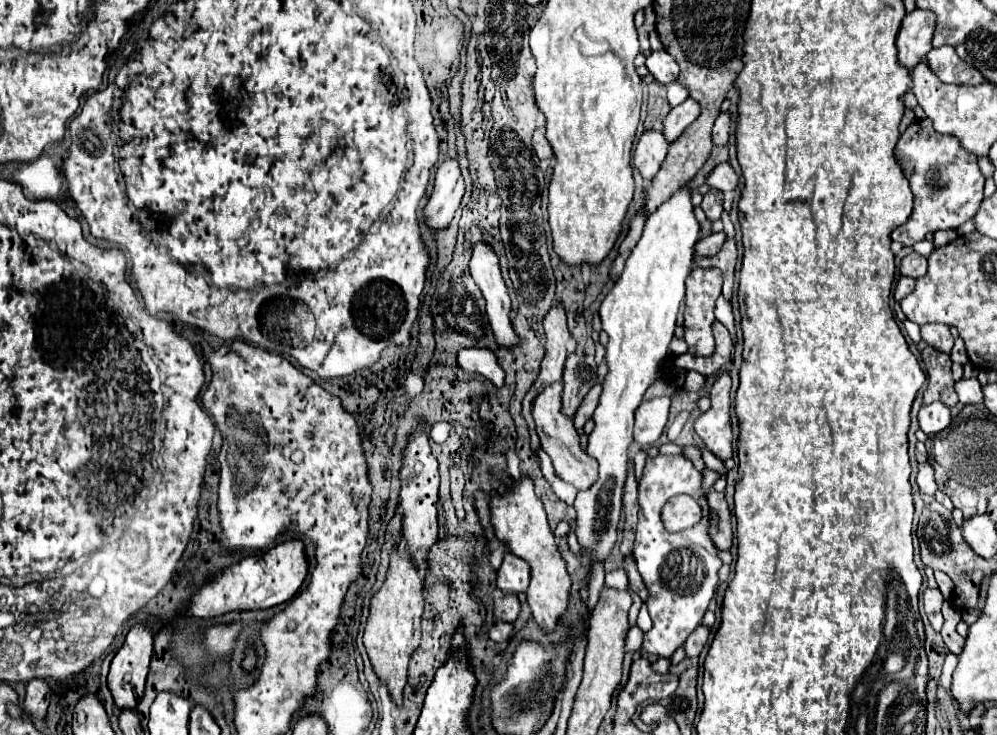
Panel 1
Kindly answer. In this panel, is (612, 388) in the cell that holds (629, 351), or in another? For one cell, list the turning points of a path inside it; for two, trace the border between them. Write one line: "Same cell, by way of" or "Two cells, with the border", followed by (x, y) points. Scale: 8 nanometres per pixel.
Same cell, by way of (619, 370)

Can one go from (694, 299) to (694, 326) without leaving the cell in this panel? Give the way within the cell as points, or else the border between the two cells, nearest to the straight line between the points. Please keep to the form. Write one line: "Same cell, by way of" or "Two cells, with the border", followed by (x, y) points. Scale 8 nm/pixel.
Same cell, by way of (698, 313)

